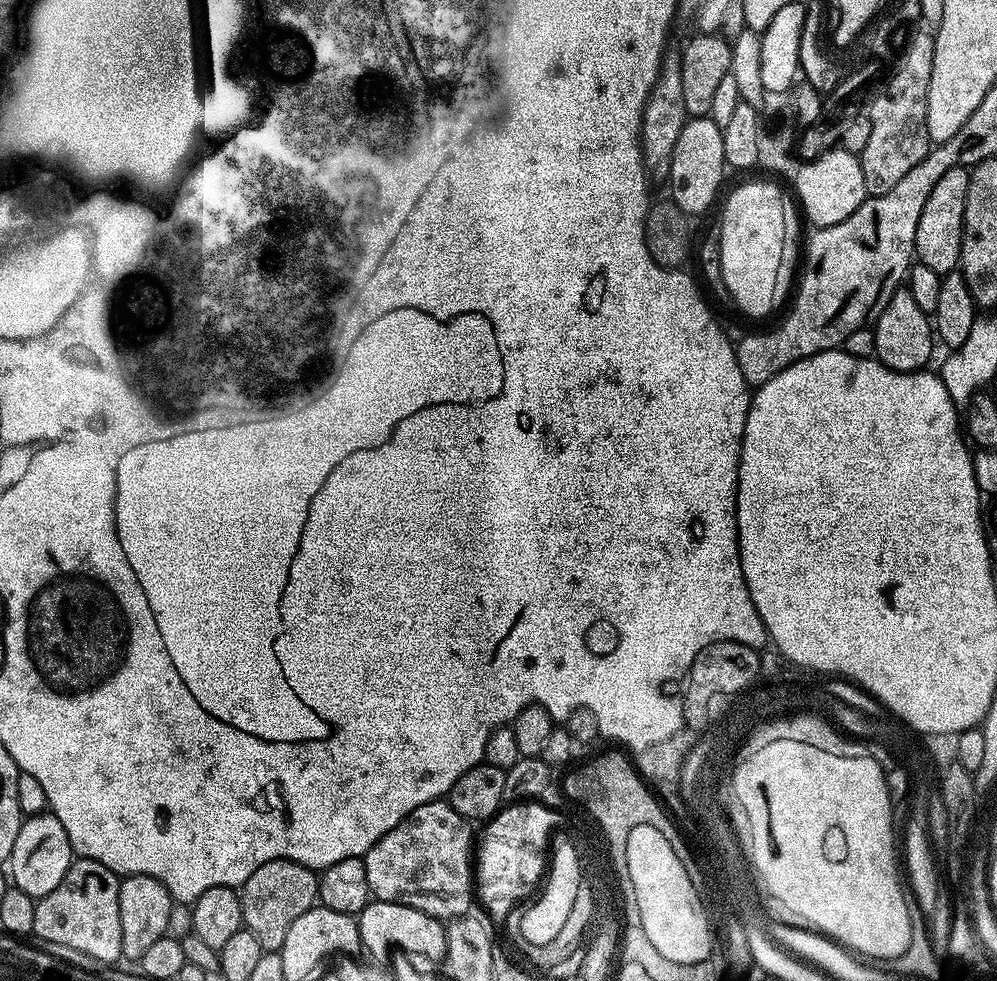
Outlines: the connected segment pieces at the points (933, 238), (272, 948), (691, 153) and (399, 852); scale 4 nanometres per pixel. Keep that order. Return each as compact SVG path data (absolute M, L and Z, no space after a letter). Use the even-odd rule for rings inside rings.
M964 166L946 170L934 190L930 190L930 198L926 198L926 206L922 206L922 218L918 218L915 259L939 274L957 271L960 262L968 173L969 169Z
M271 860L258 866L258 870L254 870L254 874L250 874L250 878L246 878L246 882L239 889L239 894L244 919L243 927L250 934L254 934L254 938L258 938L258 946L262 946L265 952L279 952L282 942L286 942L286 934L289 932L290 926L294 926L294 922L298 922L298 918L302 918L302 914L306 914L317 903L320 881L313 869L302 866L298 862Z
M710 118L689 119L682 134L678 134L678 142L674 146L672 165L668 171L668 180L672 184L670 198L684 213L704 212L715 202L724 172L726 165L722 154L722 129Z
M447 799L431 800L414 810L401 824L394 826L362 857L366 866L368 891L377 900L394 902L422 910L447 922L453 916L465 916L474 905L474 832L473 825L454 810Z

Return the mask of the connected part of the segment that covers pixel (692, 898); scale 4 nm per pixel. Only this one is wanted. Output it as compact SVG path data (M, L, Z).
M654 826L635 827L626 840L626 866L634 884L641 928L650 945L671 962L705 963L712 952L712 932L708 929L707 918L696 912L696 888L662 830L654 830Z

